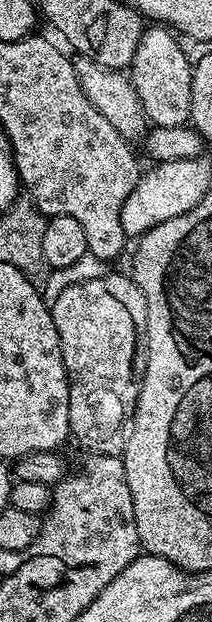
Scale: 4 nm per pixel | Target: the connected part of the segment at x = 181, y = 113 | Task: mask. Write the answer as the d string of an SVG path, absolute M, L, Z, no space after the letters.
M144 27L137 54L133 54L133 62L129 69L131 85L137 90L137 98L141 98L148 121L156 128L184 126L191 118L193 64L190 59L187 61L187 56L178 42L180 43L176 33L166 27Z

